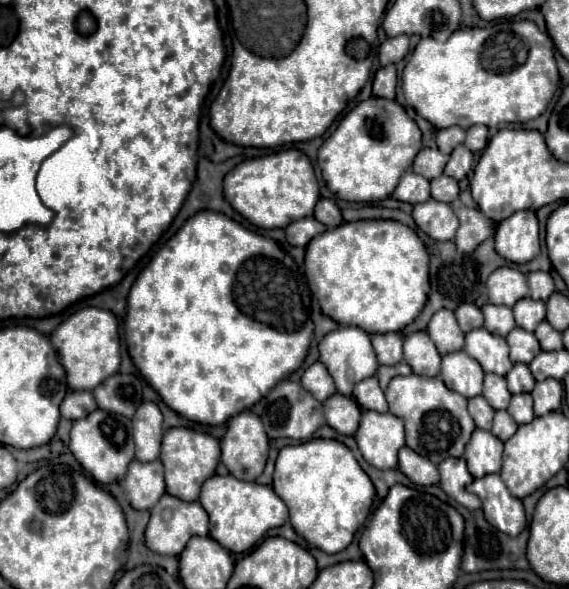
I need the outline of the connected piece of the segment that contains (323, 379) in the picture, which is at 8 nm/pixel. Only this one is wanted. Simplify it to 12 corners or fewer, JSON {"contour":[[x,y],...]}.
{"contour":[[313,363],[301,377],[317,401],[337,393],[323,363]]}

